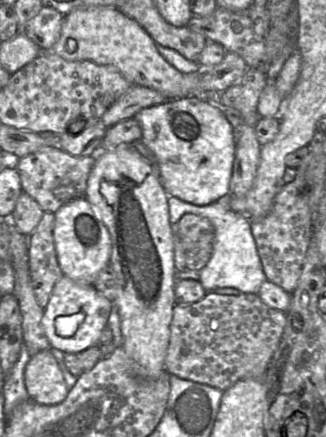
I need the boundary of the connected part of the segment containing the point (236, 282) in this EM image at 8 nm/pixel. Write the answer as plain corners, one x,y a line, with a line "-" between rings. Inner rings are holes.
226,195
206,206
193,205
179,198
169,196
170,222
172,225
176,225
183,215
191,213
207,218
212,223
215,232
212,255
205,267
199,270
199,282
207,292
213,292
217,288
230,287
238,289
242,293
257,295
261,285
268,279
257,251
250,220
242,213
231,209
231,196

